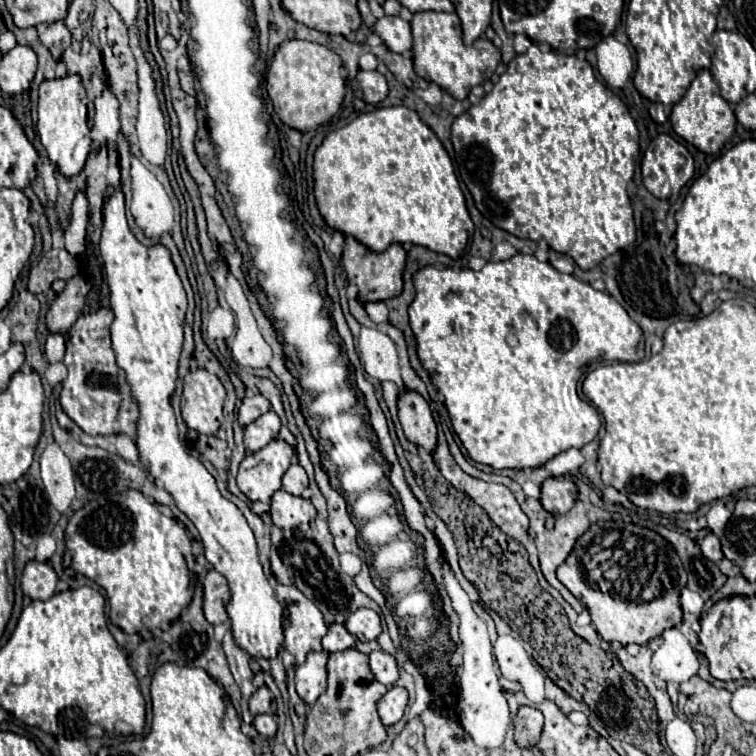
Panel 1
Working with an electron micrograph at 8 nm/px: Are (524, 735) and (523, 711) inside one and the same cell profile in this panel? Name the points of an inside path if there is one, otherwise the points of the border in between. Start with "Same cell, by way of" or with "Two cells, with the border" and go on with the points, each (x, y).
Same cell, by way of (533, 726)

